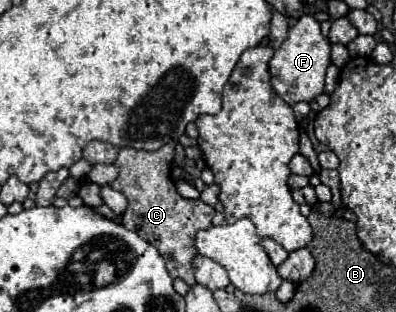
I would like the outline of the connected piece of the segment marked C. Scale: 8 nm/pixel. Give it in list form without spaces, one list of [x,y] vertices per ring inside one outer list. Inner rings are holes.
[[[166,143],[158,151],[138,151],[132,147],[122,147],[114,165],[118,167],[118,179],[112,183],[116,191],[128,197],[128,207],[122,213],[122,225],[130,231],[136,231],[154,245],[166,261],[168,273],[172,279],[180,277],[188,285],[196,285],[192,259],[196,257],[194,237],[200,229],[208,229],[212,225],[214,207],[206,205],[200,199],[184,199],[172,181],[170,163],[174,159],[174,143]]]

